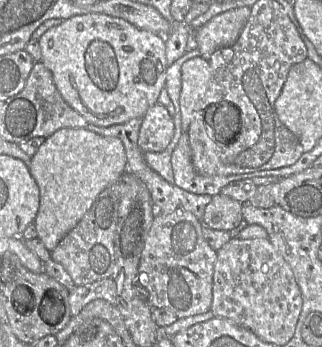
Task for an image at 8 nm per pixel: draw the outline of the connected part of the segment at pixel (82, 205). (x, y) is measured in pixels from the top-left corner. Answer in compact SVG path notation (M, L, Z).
M62 128L47 137L31 157L29 171L40 192L34 225L44 246L51 252L82 220L98 195L127 172L122 141L83 128Z

